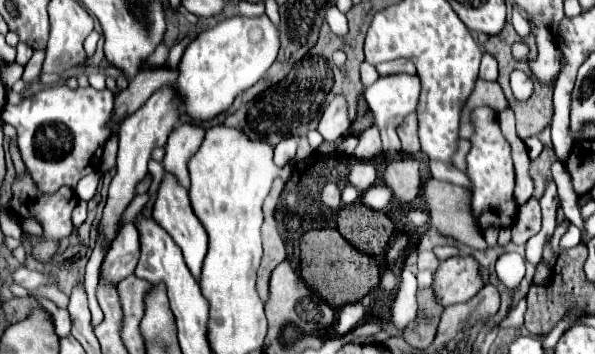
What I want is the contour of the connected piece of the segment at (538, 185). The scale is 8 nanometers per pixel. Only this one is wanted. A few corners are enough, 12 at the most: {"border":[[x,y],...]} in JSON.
{"border":[[536,158],[530,164],[534,194],[540,200],[548,180],[550,166],[558,158]]}

